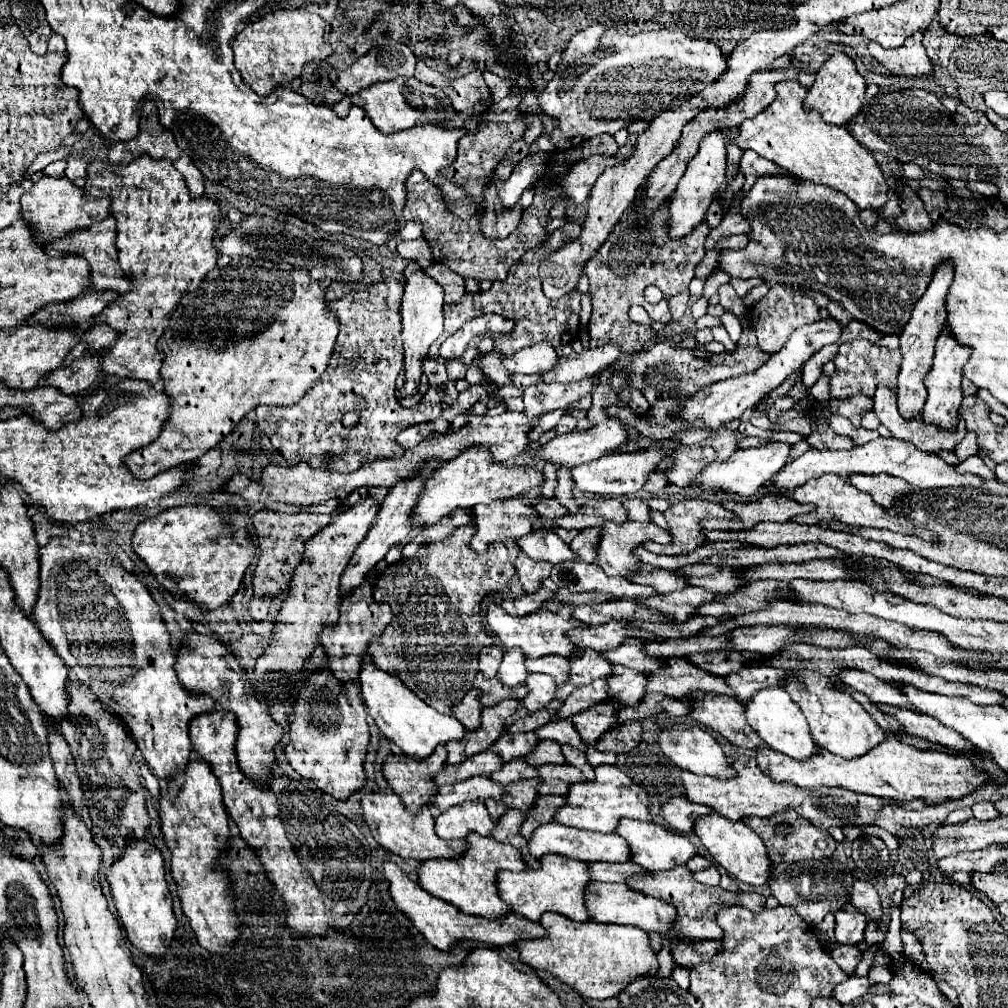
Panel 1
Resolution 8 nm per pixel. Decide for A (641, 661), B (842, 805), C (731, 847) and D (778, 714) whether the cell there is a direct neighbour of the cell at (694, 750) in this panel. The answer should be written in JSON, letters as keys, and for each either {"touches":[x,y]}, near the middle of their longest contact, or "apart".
{"A":"apart","B":{"touches":[710,775]},"C":"apart","D":"apart"}

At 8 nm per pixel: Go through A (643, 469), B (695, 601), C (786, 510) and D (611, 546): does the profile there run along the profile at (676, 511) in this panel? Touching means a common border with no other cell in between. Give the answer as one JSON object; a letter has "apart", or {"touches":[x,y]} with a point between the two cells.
{"A":"apart","B":"apart","C":{"touches":[718,517]},"D":{"touches":[659,542]}}

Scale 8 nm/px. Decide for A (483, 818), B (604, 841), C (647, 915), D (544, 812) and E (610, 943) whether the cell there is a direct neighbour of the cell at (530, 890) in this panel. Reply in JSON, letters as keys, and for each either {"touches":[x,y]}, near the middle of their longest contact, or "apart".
{"A":"apart","B":{"touches":[562,856]},"C":{"touches":[585,900]},"D":"apart","E":{"touches":[564,916]}}

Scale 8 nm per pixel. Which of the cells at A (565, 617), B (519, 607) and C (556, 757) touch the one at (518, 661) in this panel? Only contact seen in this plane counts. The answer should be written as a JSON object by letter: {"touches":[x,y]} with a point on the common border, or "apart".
{"A":{"touches":[520,648]},"B":"apart","C":"apart"}

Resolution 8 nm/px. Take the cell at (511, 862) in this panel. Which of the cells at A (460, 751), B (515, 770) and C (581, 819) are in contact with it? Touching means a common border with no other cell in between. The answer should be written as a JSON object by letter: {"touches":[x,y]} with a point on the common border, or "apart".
{"A":"apart","B":"apart","C":"apart"}

